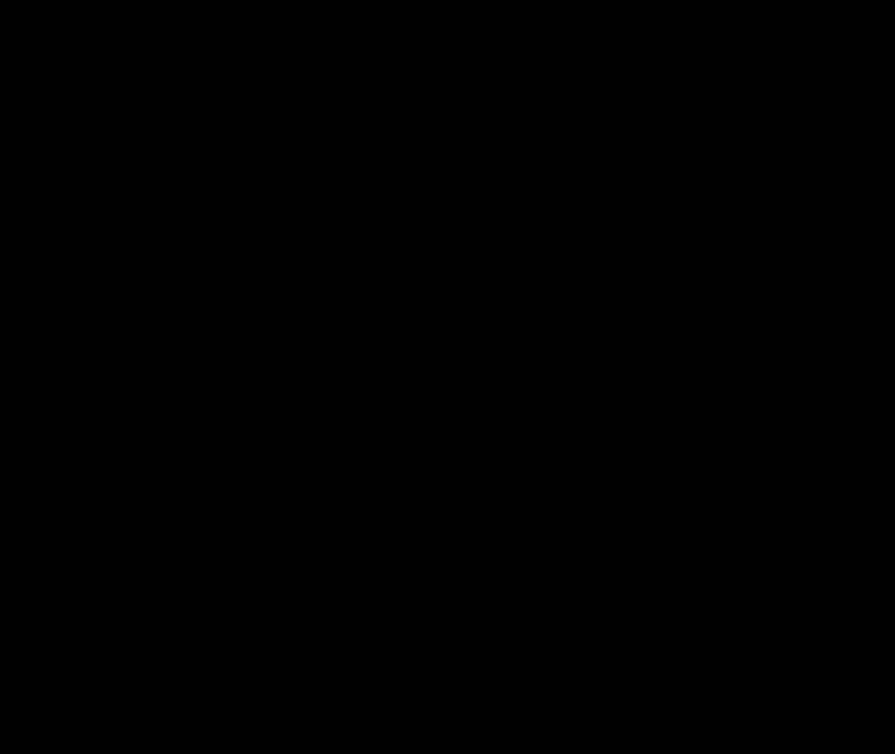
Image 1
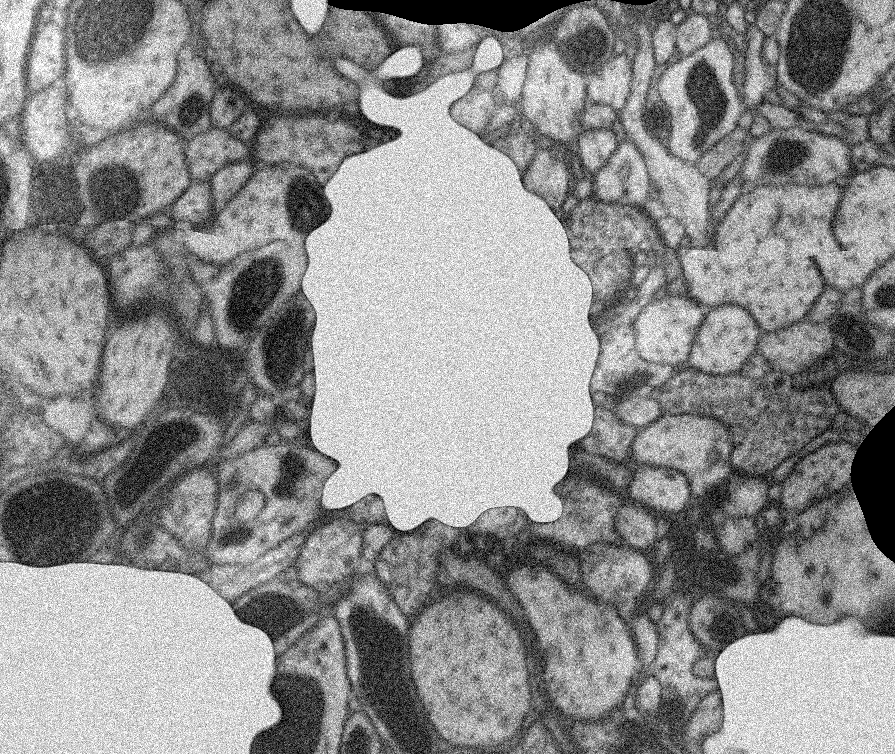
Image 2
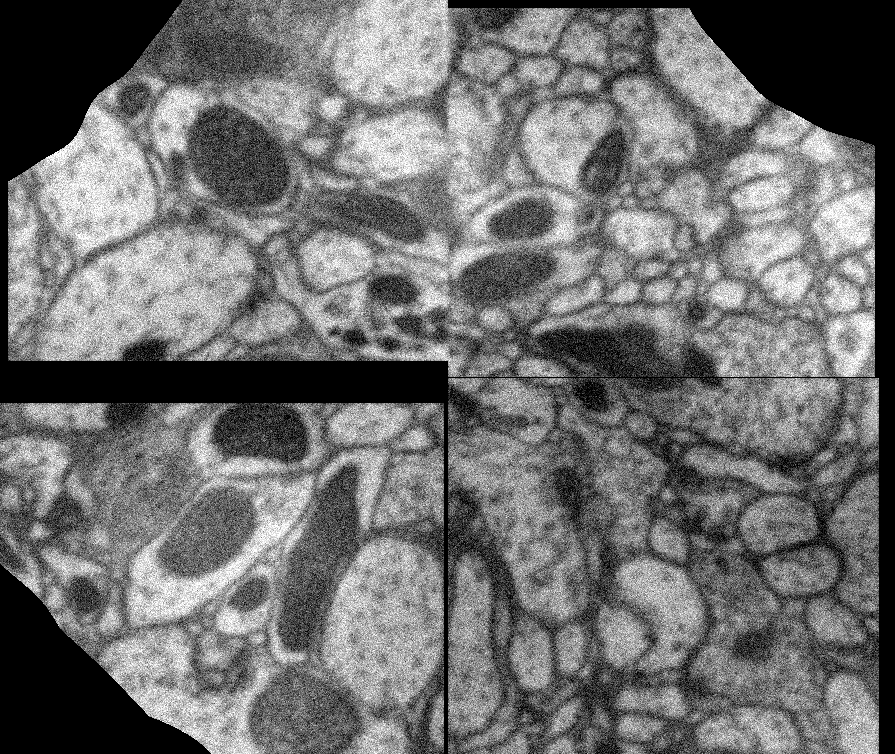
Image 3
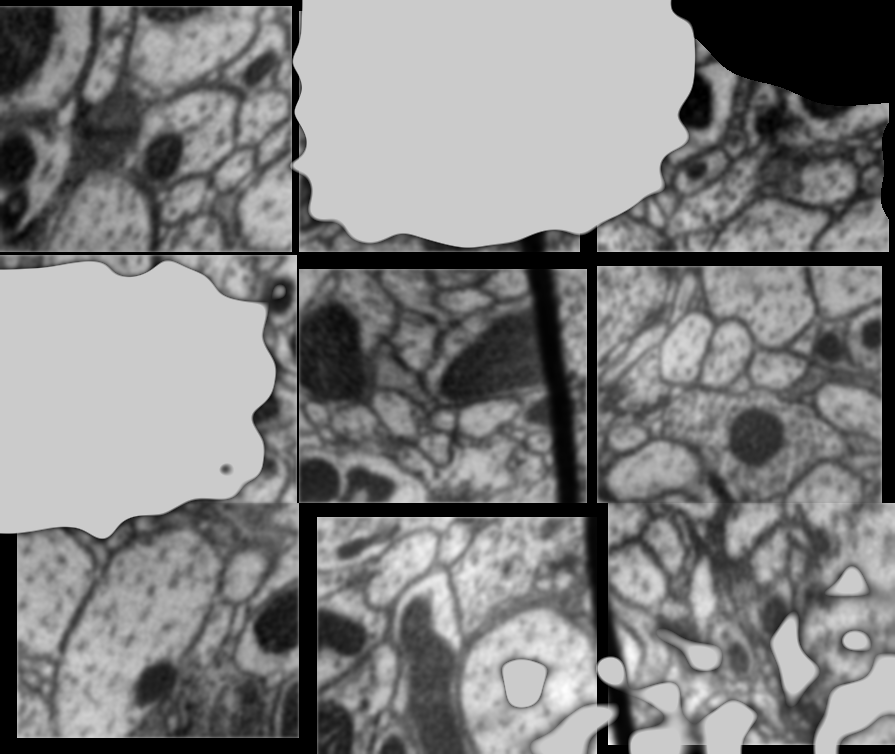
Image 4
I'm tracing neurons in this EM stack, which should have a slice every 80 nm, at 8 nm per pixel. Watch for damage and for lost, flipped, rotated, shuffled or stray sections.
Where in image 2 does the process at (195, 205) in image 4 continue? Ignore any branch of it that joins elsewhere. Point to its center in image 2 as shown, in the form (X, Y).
(107, 238)

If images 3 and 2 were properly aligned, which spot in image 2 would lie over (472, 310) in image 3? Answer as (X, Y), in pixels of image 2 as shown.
(301, 396)

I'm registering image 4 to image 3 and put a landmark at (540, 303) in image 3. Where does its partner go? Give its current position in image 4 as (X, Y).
(383, 364)

